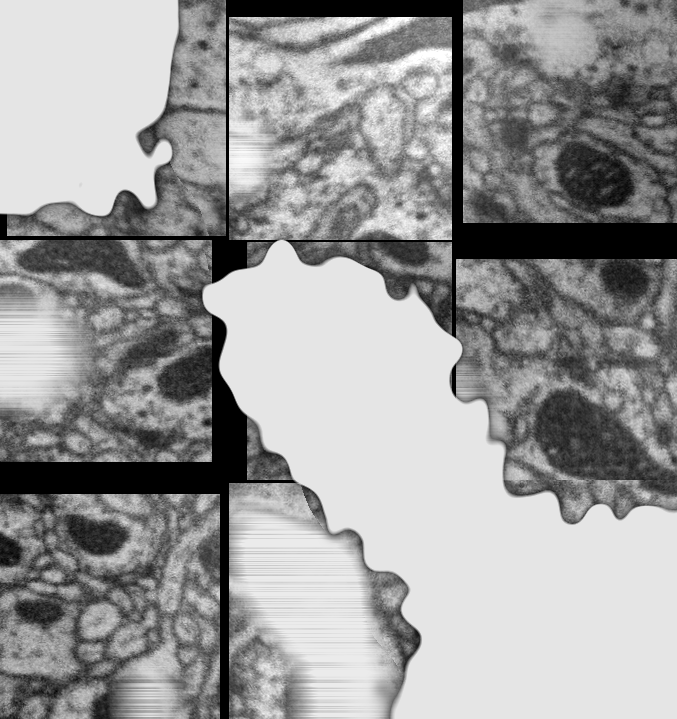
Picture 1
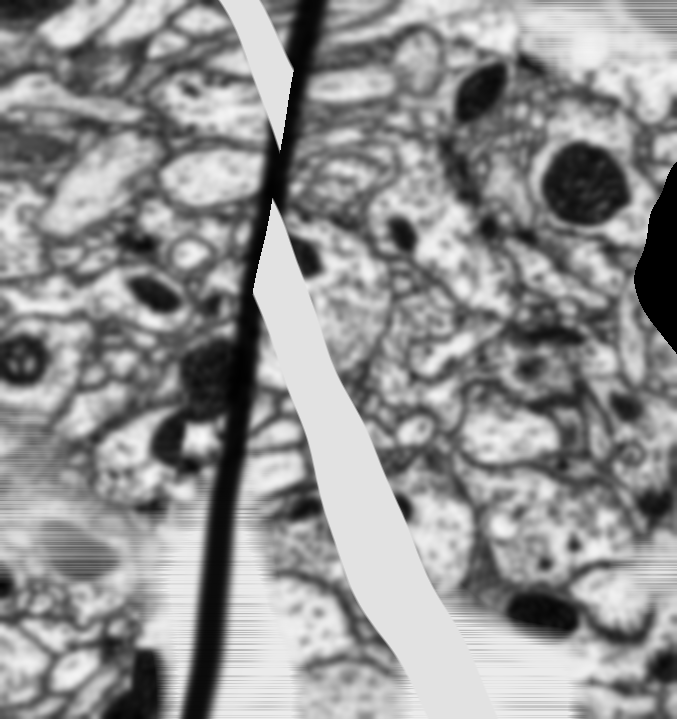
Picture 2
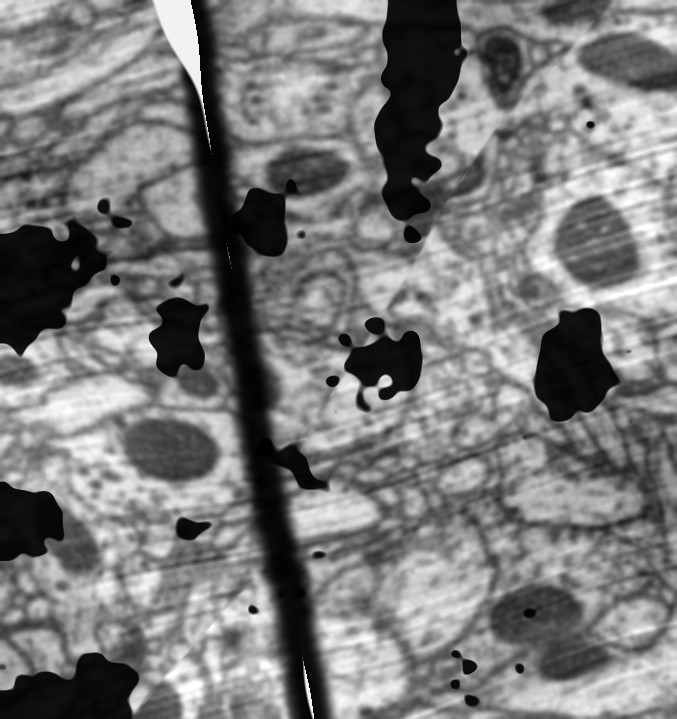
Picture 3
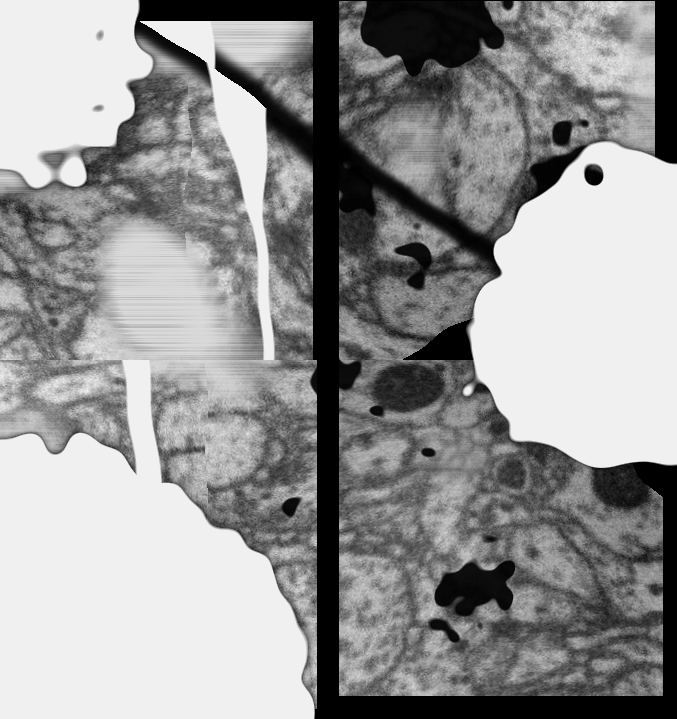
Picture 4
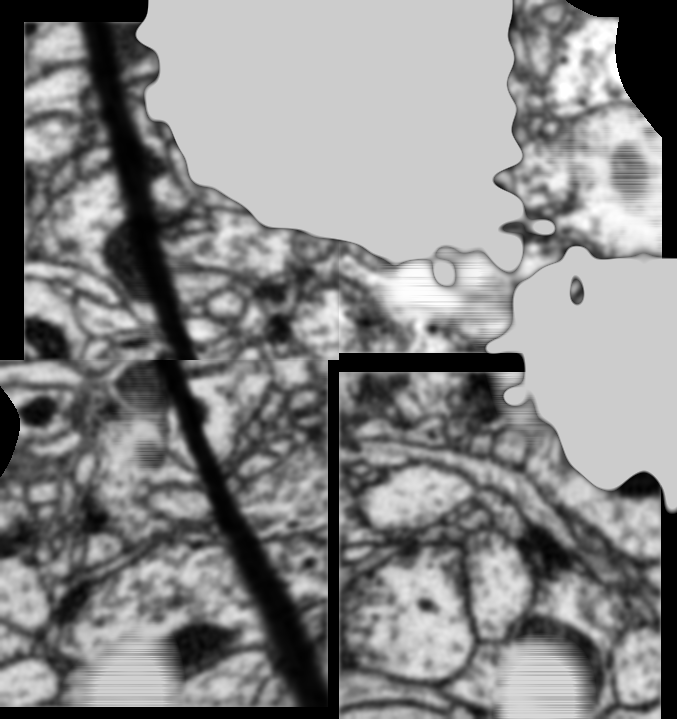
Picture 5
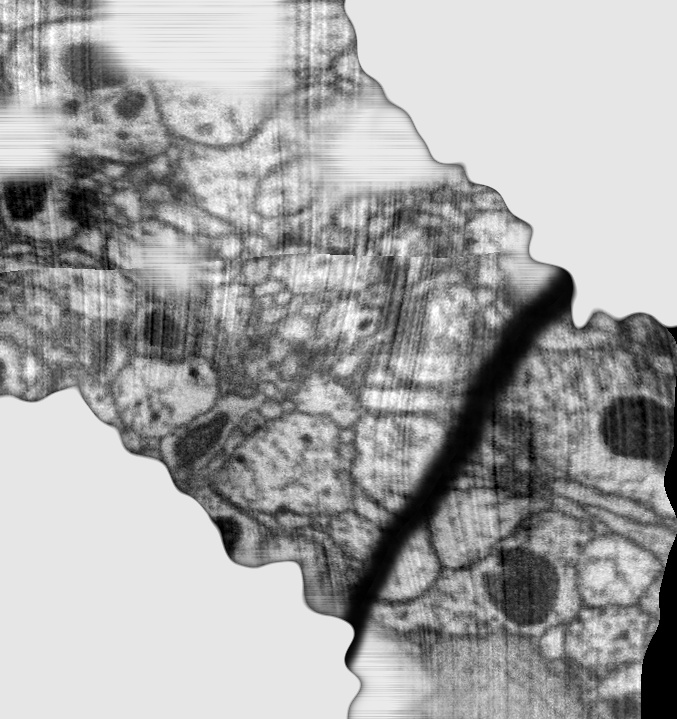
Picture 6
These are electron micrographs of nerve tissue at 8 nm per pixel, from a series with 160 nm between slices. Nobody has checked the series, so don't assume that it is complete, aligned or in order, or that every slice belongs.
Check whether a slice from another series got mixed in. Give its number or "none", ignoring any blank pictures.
none

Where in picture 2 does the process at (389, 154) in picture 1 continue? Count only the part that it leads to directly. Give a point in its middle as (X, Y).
(419, 57)

